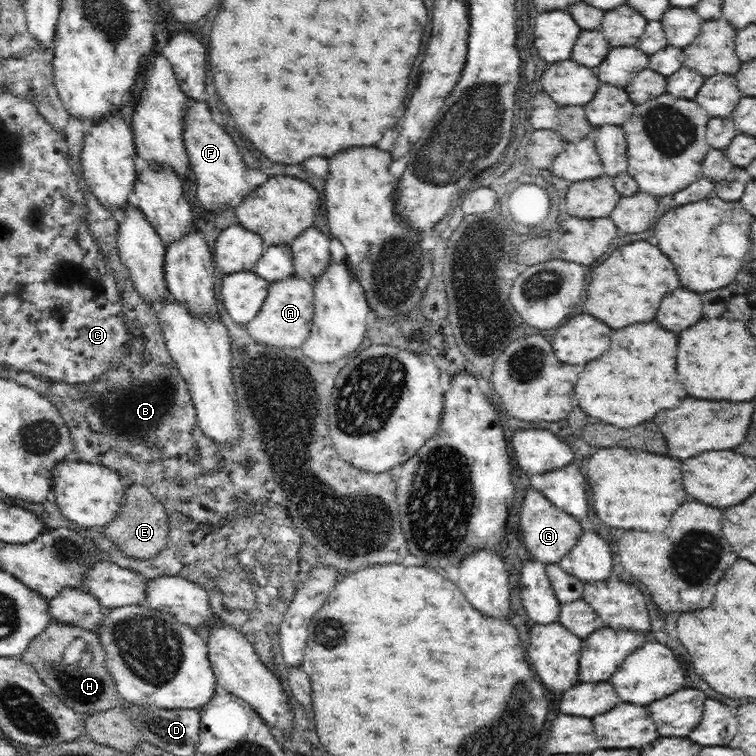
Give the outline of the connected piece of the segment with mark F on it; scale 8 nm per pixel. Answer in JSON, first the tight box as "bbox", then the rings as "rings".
{"bbox":[182,99,250,210],"rings":[[[189,99],[184,114],[182,137],[188,153],[192,172],[198,182],[197,199],[206,210],[226,210],[228,206],[238,206],[246,194],[250,194],[250,186],[244,182],[244,162],[242,156],[232,142],[232,138],[222,130],[210,116],[210,108],[200,100]]]}

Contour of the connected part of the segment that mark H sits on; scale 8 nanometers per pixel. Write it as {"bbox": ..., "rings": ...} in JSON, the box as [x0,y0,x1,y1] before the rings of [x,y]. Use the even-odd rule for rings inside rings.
{"bbox":[21,618,121,716],"rings":[[[51,618],[49,625],[37,637],[34,637],[26,650],[22,652],[21,660],[31,664],[45,685],[79,715],[85,716],[110,710],[120,704],[121,698],[116,683],[106,666],[106,652],[96,631],[76,625],[61,625],[55,618]],[[78,638],[82,638],[86,642],[87,651],[92,653],[90,664],[62,663],[66,650]]]}

